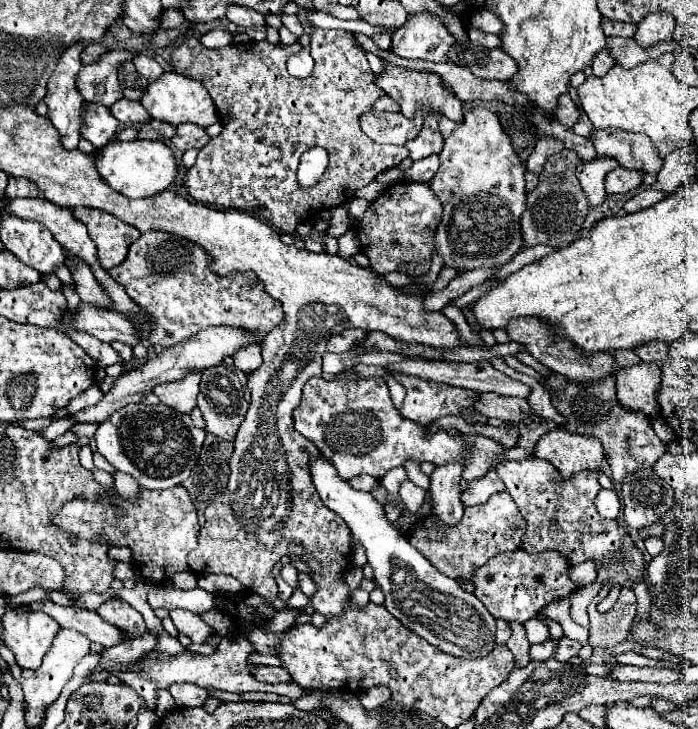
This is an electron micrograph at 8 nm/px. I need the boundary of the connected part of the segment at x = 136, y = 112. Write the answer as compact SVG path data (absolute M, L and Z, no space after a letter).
M119 100L111 106L111 114L125 126L137 126L143 124L145 120L149 120L149 112L143 108L141 102L133 102L133 100Z

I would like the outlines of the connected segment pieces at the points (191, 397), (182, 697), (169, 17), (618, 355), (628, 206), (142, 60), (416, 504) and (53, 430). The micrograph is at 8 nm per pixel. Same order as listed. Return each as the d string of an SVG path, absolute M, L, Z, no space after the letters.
M191 372L179 382L169 382L169 384L159 384L153 392L159 396L159 400L177 412L191 414L191 410L197 406L197 392L199 392L199 380L201 374Z
M171 684L169 692L175 698L177 706L187 706L187 708L203 706L205 698L209 696L207 690L197 684Z
M165 8L163 12L161 12L161 16L159 16L159 26L161 28L177 28L177 26L181 26L185 22L185 18L183 18L183 14L177 10L177 8Z
M623 350L623 352L607 352L607 354L613 356L613 358L617 360L619 366L633 366L633 364L641 362L639 356L637 356L635 352L631 352L631 350Z
M647 188L643 192L639 192L637 196L633 196L631 200L625 202L625 210L627 212L639 212L639 210L645 210L645 208L651 208L653 204L661 202L667 194L663 190L653 190L653 188Z
M137 54L137 56L133 58L133 64L135 64L137 72L143 74L145 78L149 78L149 80L157 80L157 78L163 74L163 68L161 68L161 66L157 64L157 60L151 58L151 56Z
M403 482L403 484L401 484L399 494L401 494L401 498L403 498L403 502L405 502L407 510L415 516L415 514L419 512L419 508L423 506L425 490L423 490L423 488L419 488L419 486L415 486L413 482Z
M69 416L53 421L44 431L43 436L47 438L47 440L53 441L57 437L65 434L72 427L77 425L78 423L74 422Z

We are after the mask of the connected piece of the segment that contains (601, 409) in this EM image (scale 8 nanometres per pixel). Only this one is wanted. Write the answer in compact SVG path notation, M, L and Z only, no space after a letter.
M551 372L549 376L543 376L543 380L551 388L551 404L567 420L561 424L561 428L571 434L599 438L615 482L621 482L627 472L653 466L667 452L667 444L663 444L651 428L649 416L619 408L619 400L615 400L615 376L607 376L607 380L595 380L595 384L575 384L567 380L567 376Z

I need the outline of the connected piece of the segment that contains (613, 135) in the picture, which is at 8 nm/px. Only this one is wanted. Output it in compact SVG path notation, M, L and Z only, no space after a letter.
M595 128L589 140L593 142L599 156L613 156L623 168L637 168L643 172L661 170L663 160L645 134L633 134L619 128Z

